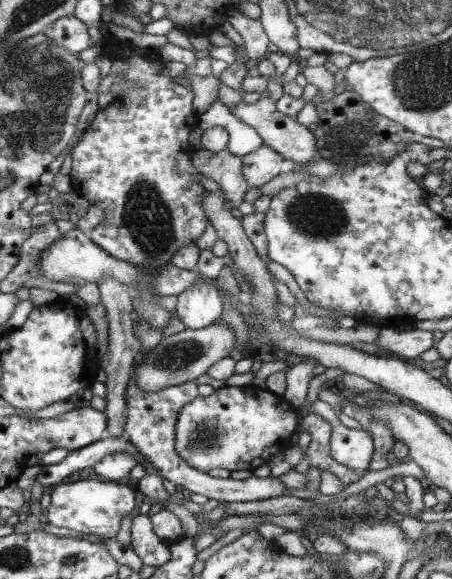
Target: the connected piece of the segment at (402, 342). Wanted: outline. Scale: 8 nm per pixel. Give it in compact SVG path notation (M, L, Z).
M380 327L379 340L374 345L393 356L414 360L422 353L435 348L434 333L421 329L408 329L400 331L393 328Z

